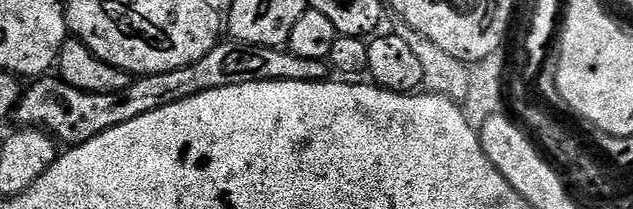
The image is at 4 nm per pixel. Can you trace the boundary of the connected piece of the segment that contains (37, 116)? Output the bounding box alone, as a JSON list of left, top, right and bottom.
[16,39,328,147]

